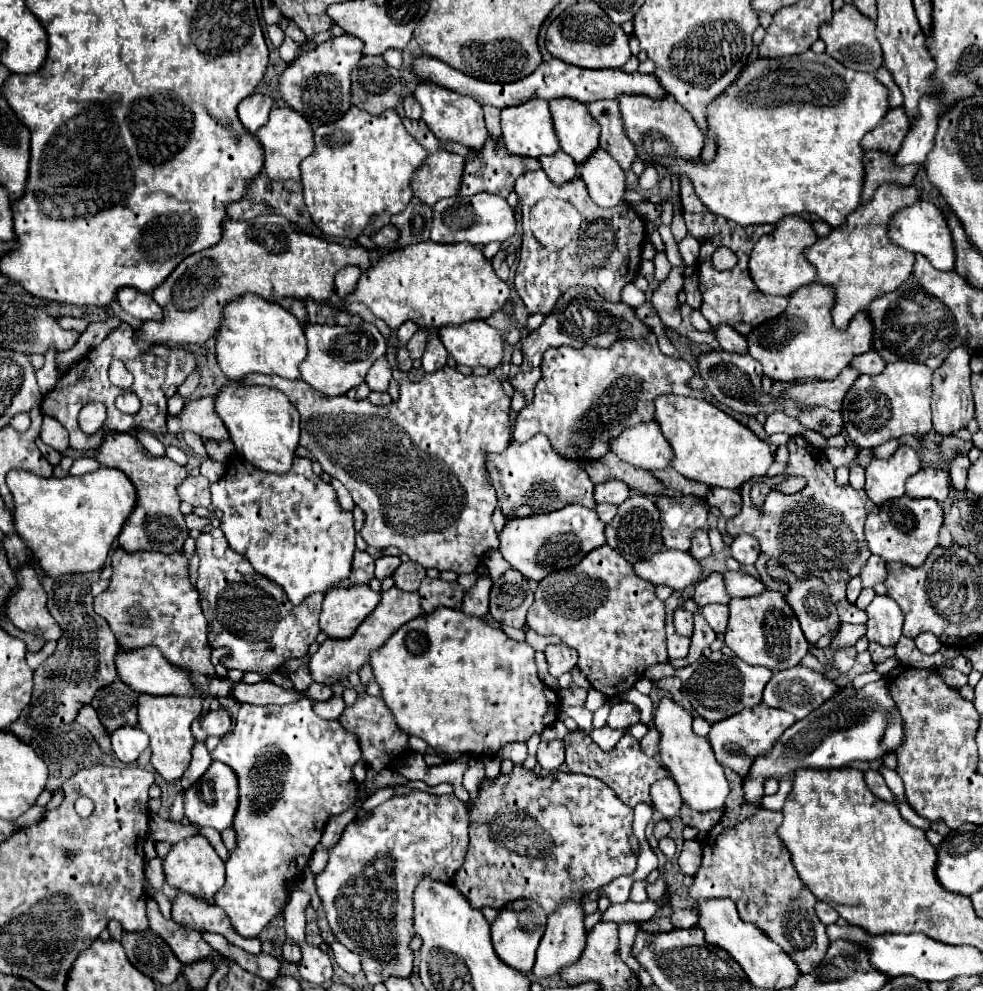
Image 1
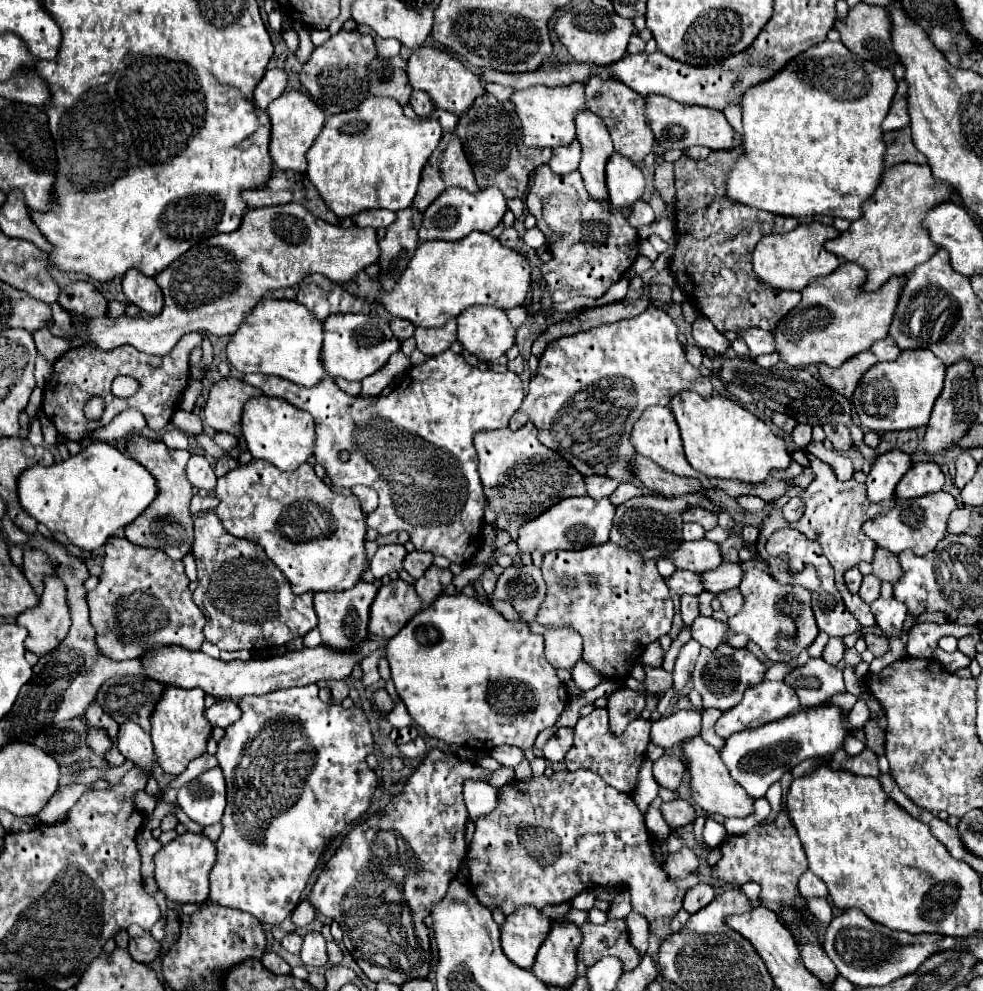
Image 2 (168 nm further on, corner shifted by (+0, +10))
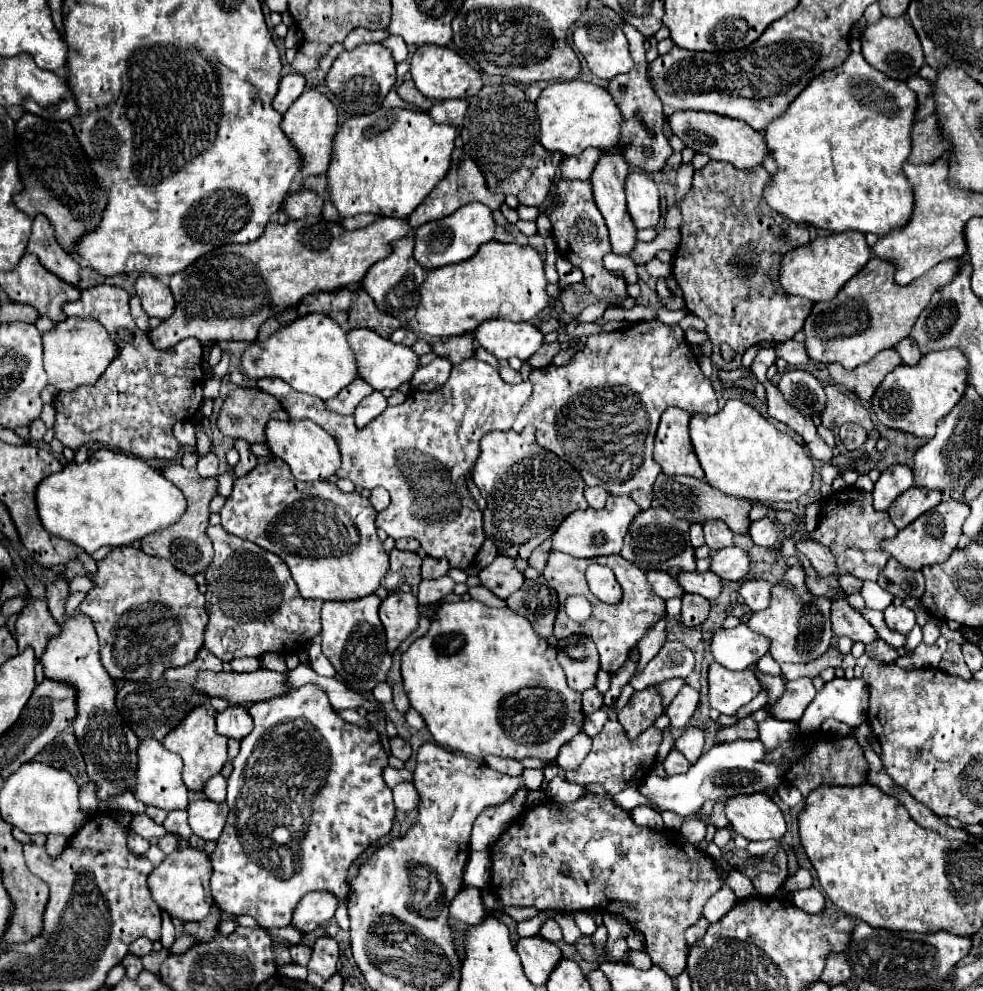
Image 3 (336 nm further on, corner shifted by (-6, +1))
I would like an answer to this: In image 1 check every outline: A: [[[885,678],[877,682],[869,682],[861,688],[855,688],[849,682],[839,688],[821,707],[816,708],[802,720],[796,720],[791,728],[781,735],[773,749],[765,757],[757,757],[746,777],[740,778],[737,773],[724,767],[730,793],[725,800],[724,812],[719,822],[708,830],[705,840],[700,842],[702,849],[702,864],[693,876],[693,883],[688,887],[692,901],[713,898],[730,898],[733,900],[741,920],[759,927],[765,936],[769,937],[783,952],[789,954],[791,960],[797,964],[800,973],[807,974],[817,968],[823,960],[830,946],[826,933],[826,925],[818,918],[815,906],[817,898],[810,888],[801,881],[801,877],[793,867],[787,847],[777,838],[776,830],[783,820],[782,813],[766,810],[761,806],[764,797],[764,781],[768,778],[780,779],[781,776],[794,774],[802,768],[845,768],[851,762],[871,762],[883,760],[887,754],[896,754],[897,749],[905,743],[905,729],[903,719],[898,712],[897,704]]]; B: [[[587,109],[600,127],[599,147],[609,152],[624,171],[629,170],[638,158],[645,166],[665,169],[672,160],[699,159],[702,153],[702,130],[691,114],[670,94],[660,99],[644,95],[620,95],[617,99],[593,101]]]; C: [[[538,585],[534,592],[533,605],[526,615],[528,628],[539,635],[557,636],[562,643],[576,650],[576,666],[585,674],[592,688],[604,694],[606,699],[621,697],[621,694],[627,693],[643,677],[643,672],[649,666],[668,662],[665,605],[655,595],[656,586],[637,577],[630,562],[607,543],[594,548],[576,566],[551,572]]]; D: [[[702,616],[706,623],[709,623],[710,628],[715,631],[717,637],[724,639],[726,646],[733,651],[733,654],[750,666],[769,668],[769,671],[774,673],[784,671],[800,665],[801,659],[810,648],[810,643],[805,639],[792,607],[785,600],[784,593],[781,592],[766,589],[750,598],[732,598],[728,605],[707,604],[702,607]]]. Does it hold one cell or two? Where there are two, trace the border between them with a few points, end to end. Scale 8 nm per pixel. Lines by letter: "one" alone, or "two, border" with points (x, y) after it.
A: two, border (741, 778), (742, 797), (747, 802), (760, 803)
B: two, border (616, 99), (624, 132), (635, 149), (636, 158)
C: one
D: two, border (728, 605), (727, 625), (722, 637)

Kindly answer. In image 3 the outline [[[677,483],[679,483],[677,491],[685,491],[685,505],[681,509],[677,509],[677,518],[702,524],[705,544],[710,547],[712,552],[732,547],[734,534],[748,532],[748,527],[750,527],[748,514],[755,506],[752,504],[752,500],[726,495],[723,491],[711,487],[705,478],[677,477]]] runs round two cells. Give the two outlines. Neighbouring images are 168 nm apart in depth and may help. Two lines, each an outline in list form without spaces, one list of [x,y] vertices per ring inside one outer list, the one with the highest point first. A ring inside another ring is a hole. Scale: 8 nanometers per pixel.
[[[677,477],[677,483],[677,491],[685,491],[685,505],[677,509],[677,518],[699,524],[707,520],[721,520],[734,534],[748,532],[748,514],[755,506],[752,500],[726,495],[711,487],[705,478]]]
[[[707,520],[702,524],[704,532],[705,544],[707,544],[712,552],[719,549],[733,546],[733,535],[731,529],[721,520]]]

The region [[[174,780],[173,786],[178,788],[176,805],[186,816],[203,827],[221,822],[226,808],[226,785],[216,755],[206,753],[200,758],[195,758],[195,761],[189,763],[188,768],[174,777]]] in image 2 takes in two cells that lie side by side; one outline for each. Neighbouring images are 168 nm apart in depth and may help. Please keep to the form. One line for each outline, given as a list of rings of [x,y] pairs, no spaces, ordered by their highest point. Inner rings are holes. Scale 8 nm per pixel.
[[[203,754],[200,758],[195,758],[195,761],[188,764],[188,768],[183,771],[183,773],[179,774],[179,776],[174,777],[174,787],[180,788],[191,782],[191,780],[195,780],[202,776],[203,773],[207,772],[207,770],[212,770],[213,768],[217,767],[218,760],[216,755],[213,756],[212,754]]]
[[[217,765],[212,770],[207,770],[199,778],[184,784],[178,788],[176,799],[176,805],[180,807],[181,811],[197,824],[206,827],[221,822],[226,808],[226,785],[222,770]]]

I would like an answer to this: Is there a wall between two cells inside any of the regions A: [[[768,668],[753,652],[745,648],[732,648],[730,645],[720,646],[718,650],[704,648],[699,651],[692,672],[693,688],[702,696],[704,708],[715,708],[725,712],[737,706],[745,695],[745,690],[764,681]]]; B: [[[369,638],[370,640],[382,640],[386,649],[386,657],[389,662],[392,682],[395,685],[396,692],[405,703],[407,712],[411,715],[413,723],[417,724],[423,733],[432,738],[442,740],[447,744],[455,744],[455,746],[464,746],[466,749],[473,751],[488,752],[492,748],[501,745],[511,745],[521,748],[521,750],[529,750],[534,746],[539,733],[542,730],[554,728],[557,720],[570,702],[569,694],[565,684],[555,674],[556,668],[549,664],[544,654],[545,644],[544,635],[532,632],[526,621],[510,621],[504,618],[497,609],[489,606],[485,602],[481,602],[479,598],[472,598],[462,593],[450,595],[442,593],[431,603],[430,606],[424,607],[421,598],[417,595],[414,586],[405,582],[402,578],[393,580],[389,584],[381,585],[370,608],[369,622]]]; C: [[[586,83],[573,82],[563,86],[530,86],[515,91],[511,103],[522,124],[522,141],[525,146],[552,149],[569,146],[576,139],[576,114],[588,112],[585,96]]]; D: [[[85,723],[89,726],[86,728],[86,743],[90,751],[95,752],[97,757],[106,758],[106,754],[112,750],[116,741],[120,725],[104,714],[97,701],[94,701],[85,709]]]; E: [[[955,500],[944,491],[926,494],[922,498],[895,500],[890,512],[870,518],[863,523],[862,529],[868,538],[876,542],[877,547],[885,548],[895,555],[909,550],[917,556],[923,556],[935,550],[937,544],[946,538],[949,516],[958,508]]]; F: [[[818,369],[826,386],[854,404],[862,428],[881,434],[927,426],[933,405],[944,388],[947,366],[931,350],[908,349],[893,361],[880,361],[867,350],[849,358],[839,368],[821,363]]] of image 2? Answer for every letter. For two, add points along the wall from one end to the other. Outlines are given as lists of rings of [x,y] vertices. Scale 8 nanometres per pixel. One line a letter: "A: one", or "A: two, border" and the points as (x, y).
A: one
B: two, border (424, 608), (404, 625), (385, 642)
C: one
D: two, border (89, 726), (102, 727), (114, 741)
E: one
F: two, border (879, 361), (858, 380), (850, 398)

